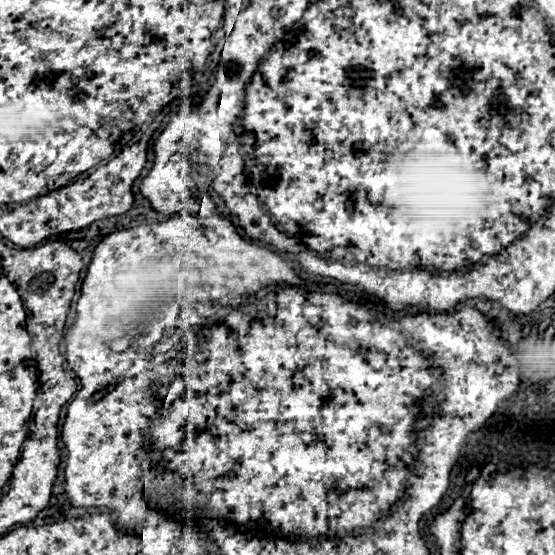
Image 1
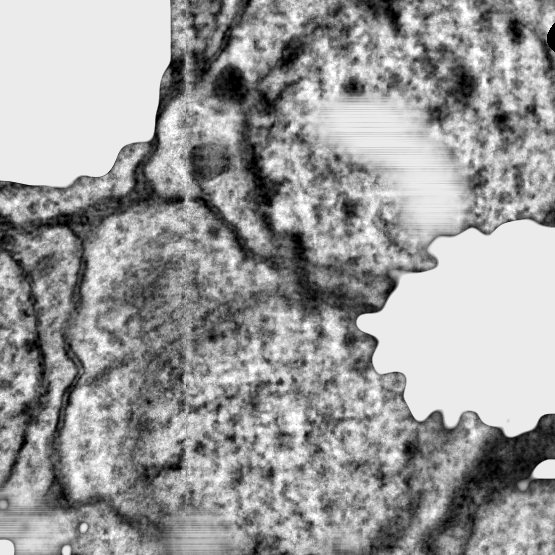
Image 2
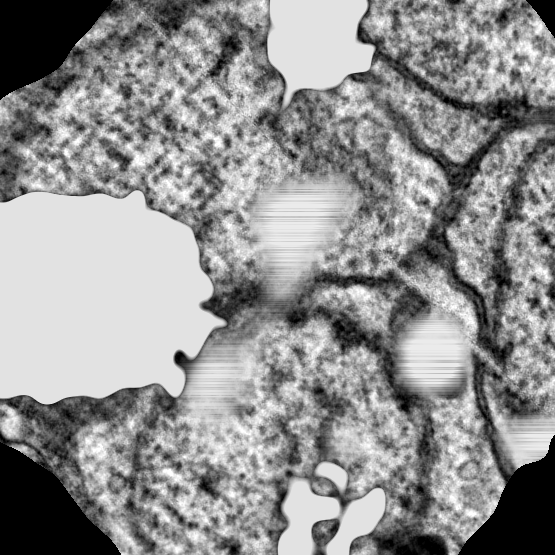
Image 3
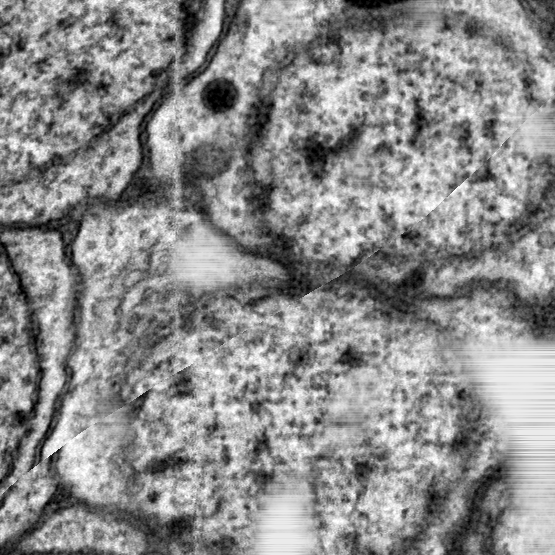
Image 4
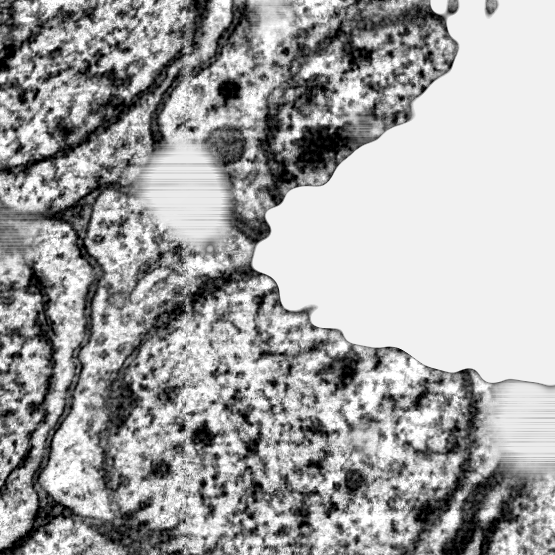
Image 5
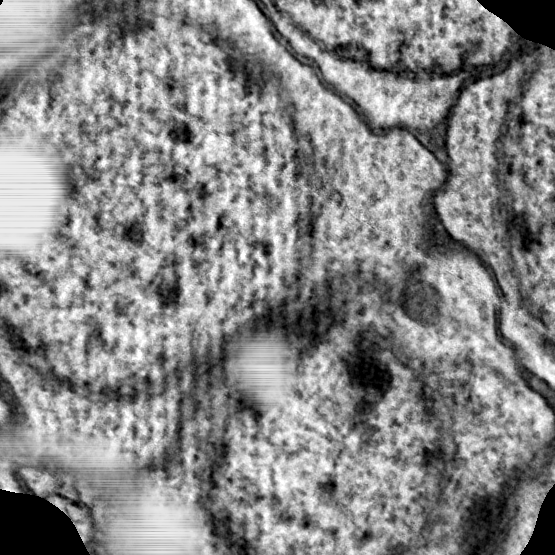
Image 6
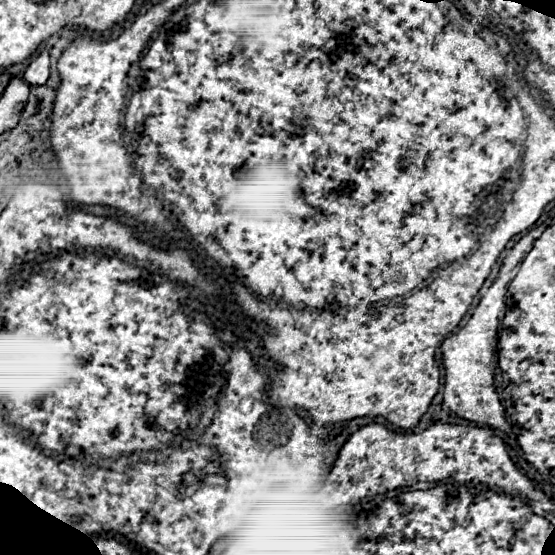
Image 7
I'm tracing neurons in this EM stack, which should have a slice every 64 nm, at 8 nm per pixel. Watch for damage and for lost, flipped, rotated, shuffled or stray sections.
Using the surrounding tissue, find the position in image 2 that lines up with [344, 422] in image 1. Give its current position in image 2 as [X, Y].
[342, 438]

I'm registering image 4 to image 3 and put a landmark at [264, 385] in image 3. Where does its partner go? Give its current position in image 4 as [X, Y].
[353, 219]

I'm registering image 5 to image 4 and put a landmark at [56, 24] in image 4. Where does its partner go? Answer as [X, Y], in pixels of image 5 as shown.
[66, 16]

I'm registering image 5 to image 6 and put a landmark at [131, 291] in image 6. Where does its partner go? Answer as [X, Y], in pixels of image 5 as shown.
[364, 397]

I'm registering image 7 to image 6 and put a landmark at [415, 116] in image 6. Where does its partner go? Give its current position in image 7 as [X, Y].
[460, 387]

